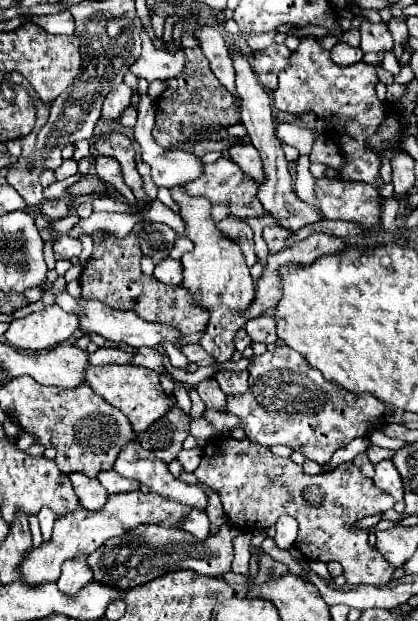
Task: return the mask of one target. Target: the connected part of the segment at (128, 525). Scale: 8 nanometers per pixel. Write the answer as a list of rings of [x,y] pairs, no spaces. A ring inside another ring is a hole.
[[[136,490],[136,492],[126,492],[126,494],[110,494],[106,508],[102,508],[98,512],[80,510],[80,512],[66,514],[66,516],[58,518],[54,524],[52,540],[44,542],[40,548],[32,550],[24,558],[24,562],[20,566],[20,578],[22,578],[22,582],[32,584],[32,586],[56,582],[62,562],[76,558],[78,554],[92,554],[108,538],[122,536],[124,532],[128,532],[140,524],[162,524],[162,526],[178,526],[180,528],[182,518],[186,518],[188,512],[190,512],[190,508],[170,502],[166,498],[158,498],[158,494],[152,494],[152,492],[144,494],[144,492]]]

